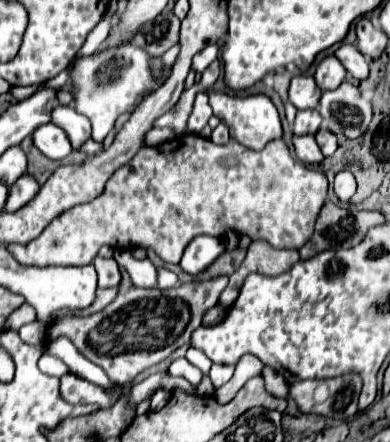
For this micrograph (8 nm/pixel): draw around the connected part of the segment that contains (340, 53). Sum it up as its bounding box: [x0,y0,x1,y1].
[336,45,368,79]

